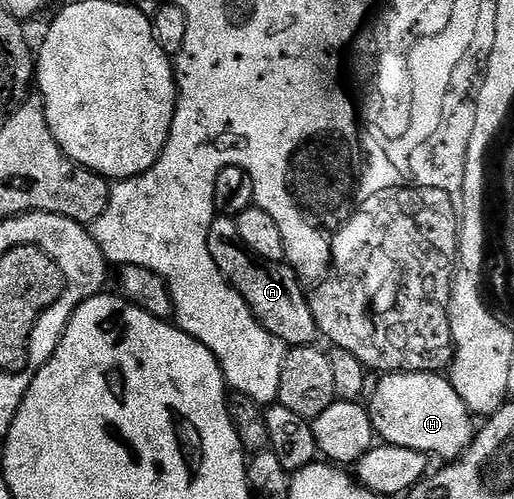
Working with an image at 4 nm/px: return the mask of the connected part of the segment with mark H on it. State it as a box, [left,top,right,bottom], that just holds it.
[367,372,474,461]

